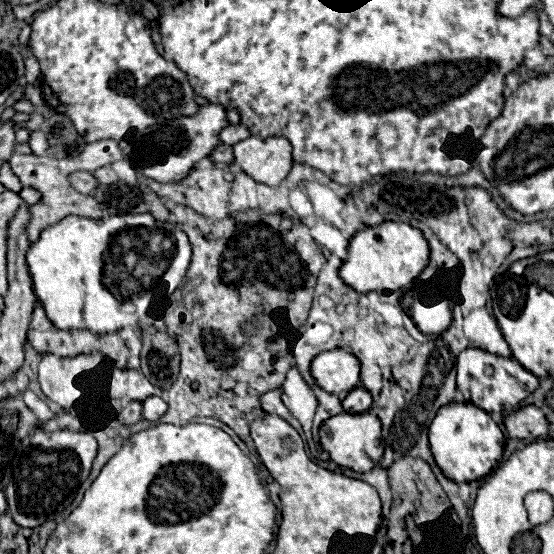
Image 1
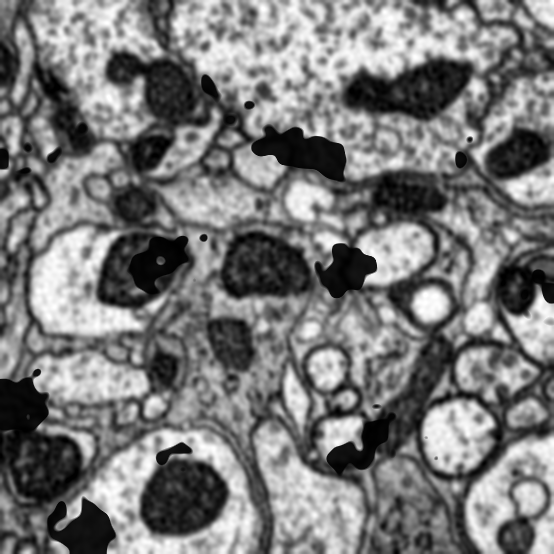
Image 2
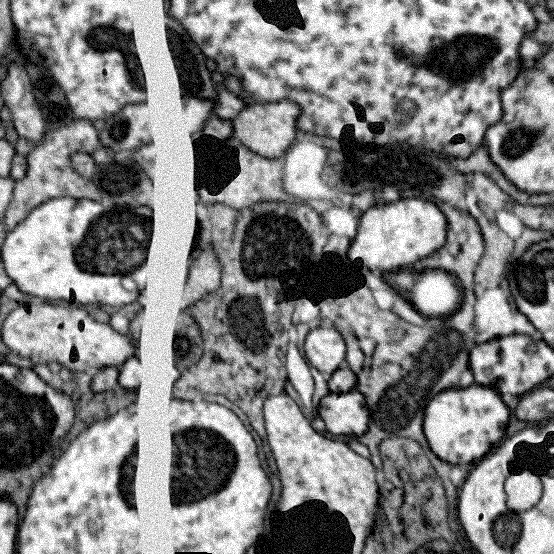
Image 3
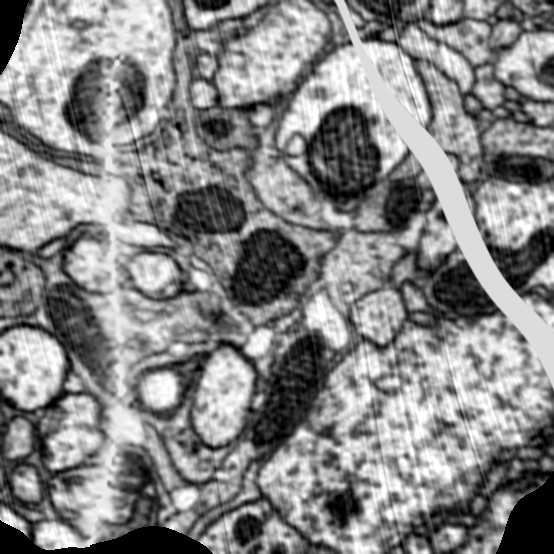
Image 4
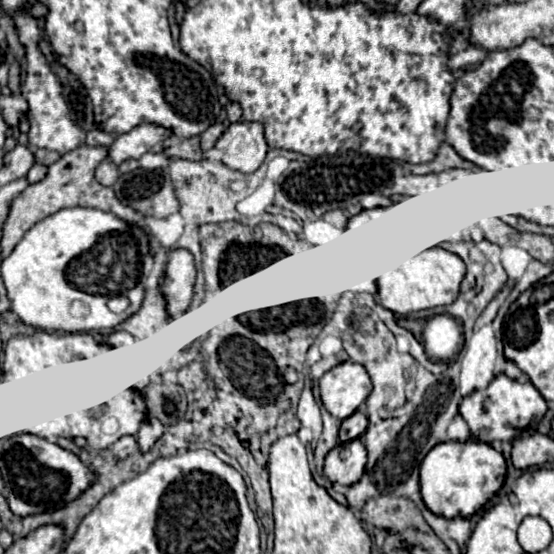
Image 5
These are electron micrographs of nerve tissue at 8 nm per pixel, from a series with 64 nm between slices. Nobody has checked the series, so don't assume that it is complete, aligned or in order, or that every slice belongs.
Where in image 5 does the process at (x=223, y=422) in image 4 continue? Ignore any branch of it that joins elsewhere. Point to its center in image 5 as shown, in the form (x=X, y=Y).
(x=424, y=279)

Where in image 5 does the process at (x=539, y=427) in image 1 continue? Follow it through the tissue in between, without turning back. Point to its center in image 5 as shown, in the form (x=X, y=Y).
(x=536, y=450)

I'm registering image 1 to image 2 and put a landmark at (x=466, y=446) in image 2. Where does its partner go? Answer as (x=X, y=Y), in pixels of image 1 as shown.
(x=473, y=455)

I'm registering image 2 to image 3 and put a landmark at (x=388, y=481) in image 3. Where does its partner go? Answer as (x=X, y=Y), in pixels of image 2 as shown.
(x=380, y=507)

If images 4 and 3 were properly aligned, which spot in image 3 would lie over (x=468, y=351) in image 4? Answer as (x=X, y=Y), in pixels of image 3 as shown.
(x=235, y=29)

